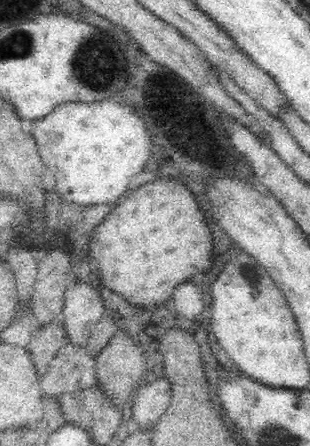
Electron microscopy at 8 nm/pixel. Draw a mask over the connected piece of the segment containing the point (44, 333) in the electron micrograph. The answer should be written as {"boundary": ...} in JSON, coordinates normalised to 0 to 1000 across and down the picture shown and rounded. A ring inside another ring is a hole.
{"boundary":[[[187,724],[106,742],[100,762],[103,767],[90,771],[84,789],[90,789],[90,803],[97,803],[97,816],[110,825],[116,848],[135,848],[152,816],[184,798],[187,785],[203,771],[197,726]]]}

